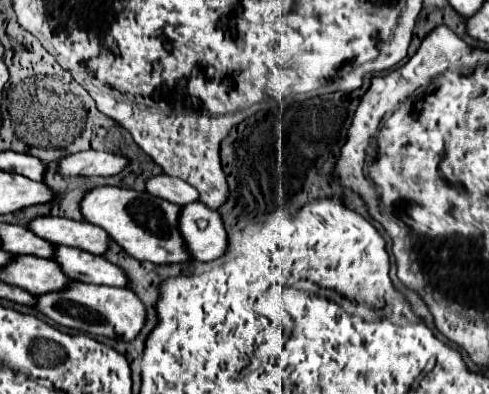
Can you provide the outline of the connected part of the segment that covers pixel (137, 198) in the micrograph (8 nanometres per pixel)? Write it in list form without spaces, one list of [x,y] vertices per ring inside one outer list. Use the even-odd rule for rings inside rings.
[[[102,185],[90,189],[82,197],[80,213],[88,223],[102,227],[128,255],[140,261],[150,261],[160,265],[160,263],[180,263],[190,259],[182,235],[178,231],[180,207],[172,205],[170,201],[152,197],[146,191]]]

